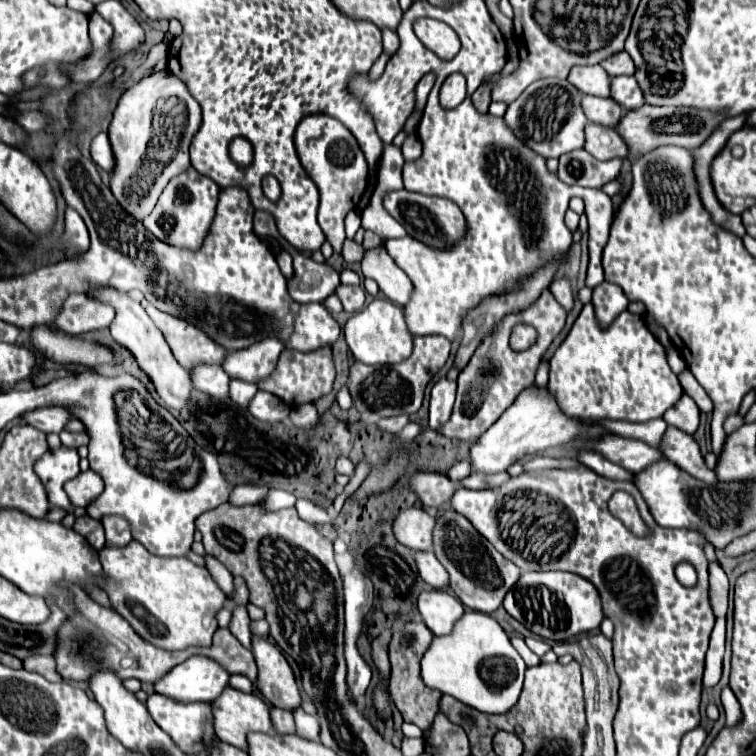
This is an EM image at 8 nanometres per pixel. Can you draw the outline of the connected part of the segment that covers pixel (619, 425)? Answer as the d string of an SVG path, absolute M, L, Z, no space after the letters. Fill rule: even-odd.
M656 418L650 422L642 422L642 424L632 424L632 422L614 422L614 420L602 420L598 422L602 424L606 430L626 436L626 438L636 438L642 442L648 442L650 446L658 446L662 440L664 430L668 428L668 424L664 422L664 418Z

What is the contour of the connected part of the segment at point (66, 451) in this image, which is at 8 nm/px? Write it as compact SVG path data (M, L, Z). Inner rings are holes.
M60 446L56 450L48 450L34 464L36 474L40 476L46 492L48 492L48 502L66 512L72 512L72 504L62 486L64 486L64 482L68 482L76 474L80 474L78 460L80 458L78 458L76 448Z

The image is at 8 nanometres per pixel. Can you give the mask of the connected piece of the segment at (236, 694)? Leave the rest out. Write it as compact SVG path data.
M224 688L224 692L212 702L212 708L214 734L220 742L246 750L248 732L274 732L270 722L270 706L258 694Z

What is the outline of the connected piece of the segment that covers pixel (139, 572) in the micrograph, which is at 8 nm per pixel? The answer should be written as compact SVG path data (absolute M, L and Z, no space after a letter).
M136 540L124 548L104 546L98 550L98 556L108 576L108 588L104 588L104 592L112 608L122 614L144 640L164 650L212 644L212 634L218 628L216 612L226 604L226 594L204 566L190 562L186 556L160 558Z

